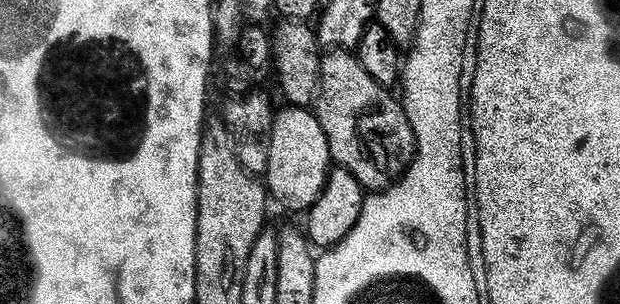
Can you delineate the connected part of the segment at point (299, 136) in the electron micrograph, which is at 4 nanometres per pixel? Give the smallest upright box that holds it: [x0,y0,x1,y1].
[263,105,331,211]

